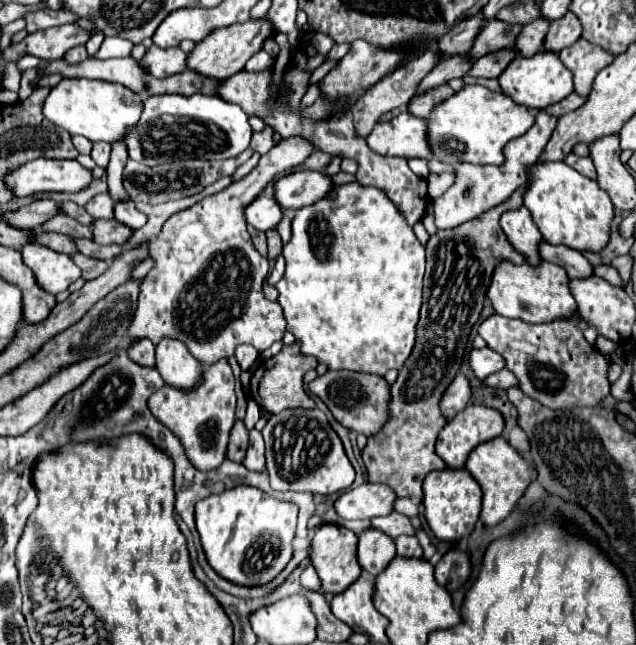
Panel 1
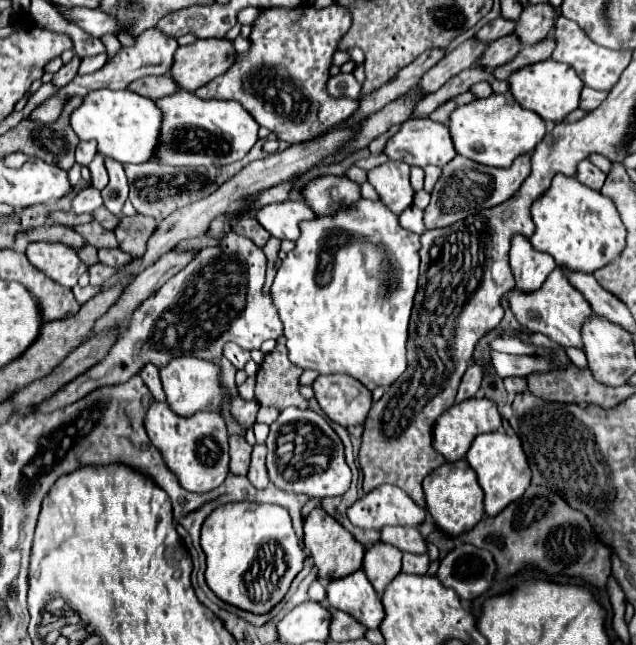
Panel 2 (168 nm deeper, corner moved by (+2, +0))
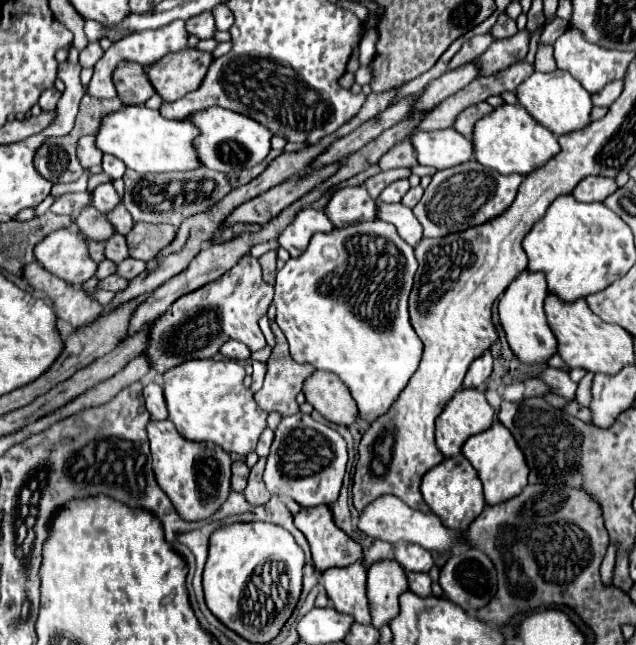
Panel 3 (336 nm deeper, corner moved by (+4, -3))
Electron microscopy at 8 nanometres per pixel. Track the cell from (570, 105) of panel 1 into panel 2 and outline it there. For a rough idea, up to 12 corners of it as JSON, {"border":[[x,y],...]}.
{"border":[[590,87],[582,89],[580,107],[584,111],[596,109],[604,99],[606,91]]}

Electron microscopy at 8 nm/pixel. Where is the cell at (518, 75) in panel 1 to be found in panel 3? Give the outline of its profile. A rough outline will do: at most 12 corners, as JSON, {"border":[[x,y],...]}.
{"border":[[564,70],[534,72],[518,102],[556,136],[592,122],[590,92]]}

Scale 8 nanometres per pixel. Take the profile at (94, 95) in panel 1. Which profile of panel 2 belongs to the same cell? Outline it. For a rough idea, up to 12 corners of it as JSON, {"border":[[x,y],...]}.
{"border":[[96,89],[70,115],[104,157],[146,163],[162,113],[128,89]]}

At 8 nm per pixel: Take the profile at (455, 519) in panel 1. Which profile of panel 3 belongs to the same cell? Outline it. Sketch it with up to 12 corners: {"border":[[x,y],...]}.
{"border":[[462,456],[422,478],[422,496],[448,526],[468,530],[486,502]]}

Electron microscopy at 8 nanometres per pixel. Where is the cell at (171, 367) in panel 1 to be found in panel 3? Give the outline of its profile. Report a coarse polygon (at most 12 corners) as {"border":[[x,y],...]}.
{"border":[[234,360],[164,374],[186,440],[254,452],[268,414]]}

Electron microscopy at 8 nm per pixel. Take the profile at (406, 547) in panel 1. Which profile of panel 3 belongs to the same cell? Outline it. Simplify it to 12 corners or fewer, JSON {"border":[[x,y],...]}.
{"border":[[406,572],[410,590],[422,598],[432,594],[428,574]]}

